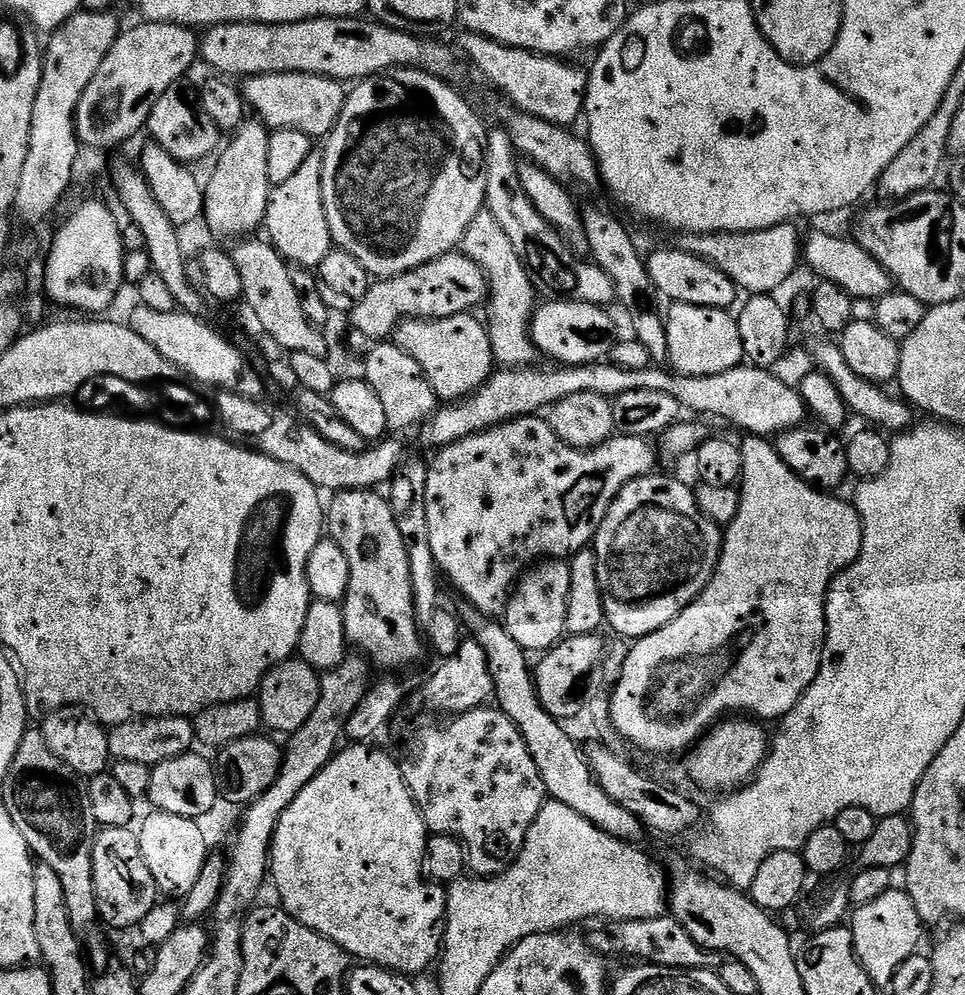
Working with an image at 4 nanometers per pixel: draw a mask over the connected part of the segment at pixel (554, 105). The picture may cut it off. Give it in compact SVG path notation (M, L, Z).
M461 31L458 48L467 63L477 68L498 91L509 96L511 103L522 112L542 118L551 124L572 126L584 115L584 99L588 96L588 72L567 59L544 56L521 48L507 48L477 32Z

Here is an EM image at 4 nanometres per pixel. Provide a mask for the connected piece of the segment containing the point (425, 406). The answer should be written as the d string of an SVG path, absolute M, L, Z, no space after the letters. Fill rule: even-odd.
M376 342L370 348L372 349L364 360L362 376L382 402L389 433L400 434L396 432L404 432L407 428L419 429L424 421L433 416L438 407L434 386L430 386L430 378L426 378L422 366L418 366L418 361L406 354L402 346L391 342Z

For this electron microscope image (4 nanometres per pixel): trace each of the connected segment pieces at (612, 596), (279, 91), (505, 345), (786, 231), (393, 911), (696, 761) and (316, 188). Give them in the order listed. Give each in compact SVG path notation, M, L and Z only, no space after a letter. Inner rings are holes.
M649 474L640 476L638 479L630 481L628 485L613 498L606 518L602 518L602 526L596 531L594 551L598 558L598 586L602 586L604 618L607 627L609 629L612 627L620 636L639 638L649 636L651 632L662 630L662 626L669 624L687 604L691 604L692 601L703 592L708 581L712 579L712 575L716 573L716 563L720 560L720 545L722 543L721 529L717 527L717 525L711 524L702 514L702 510L696 501L695 491L693 491L691 487L688 489L682 481L675 480L672 476L656 475L657 474Z
M305 72L249 76L243 81L242 91L245 105L256 111L253 113L269 130L293 128L313 138L327 137L338 122L346 99L346 88L341 81Z
M482 210L474 214L474 222L470 222L466 234L460 239L458 248L466 258L475 262L488 280L486 327L493 361L501 367L533 365L535 358L538 358L538 353L531 336L531 322L538 293L522 266L522 258L518 258L514 245L510 243L510 237L503 232L494 214Z
M789 222L757 232L685 232L679 237L678 247L686 254L701 256L706 262L718 266L722 274L729 276L741 293L767 296L779 293L779 288L796 272L796 263L802 260L802 236L796 233L797 225Z
M352 742L341 747L316 777L296 795L294 802L286 806L286 810L276 823L276 833L272 835L270 849L270 880L276 883L276 892L280 895L279 907L289 912L298 922L310 926L323 936L329 936L338 946L342 946L349 957L367 962L377 968L389 968L392 972L400 972L409 978L415 978L427 973L432 963L435 965L442 956L444 942L444 922L448 914L448 893L445 885L426 878L425 860L428 850L430 833L424 825L424 816L416 805L416 800L410 794L407 782L404 781L404 769L388 752L380 748L372 748L368 742Z
M728 718L723 722L708 729L700 743L687 753L688 772L692 775L692 780L700 788L705 788L708 792L715 794L726 794L730 791L743 787L756 776L756 772L764 764L764 758L768 755L770 747L769 733L764 733L761 725L752 718Z
M313 150L310 158L306 158L306 162L302 162L302 167L294 173L294 178L271 189L268 213L264 215L263 222L263 227L268 228L267 239L285 260L309 270L315 270L322 262L322 258L326 258L326 254L334 247L322 198L323 169L323 155Z

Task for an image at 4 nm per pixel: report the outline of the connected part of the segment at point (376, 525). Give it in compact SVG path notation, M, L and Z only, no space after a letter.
M376 490L337 492L331 500L326 508L326 532L331 540L342 546L346 562L350 562L350 582L342 601L346 638L373 669L385 668L385 673L399 673L399 668L408 668L423 658L426 640L416 622L410 586L410 558L406 554L406 542L402 542L398 522L394 522L394 510L390 510L387 499Z

